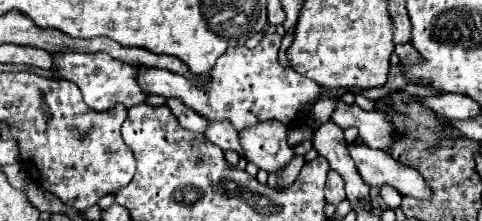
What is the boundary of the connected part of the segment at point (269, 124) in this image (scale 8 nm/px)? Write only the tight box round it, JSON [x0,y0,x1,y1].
[238,121,294,173]

